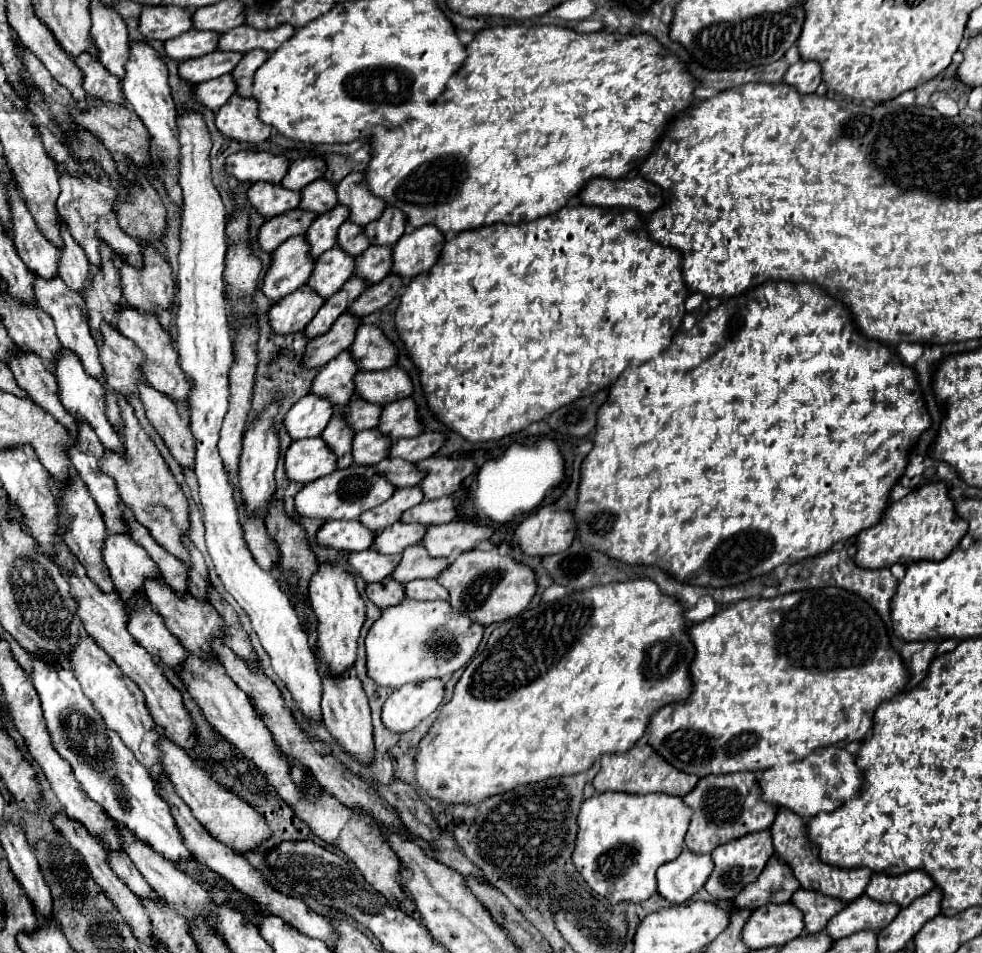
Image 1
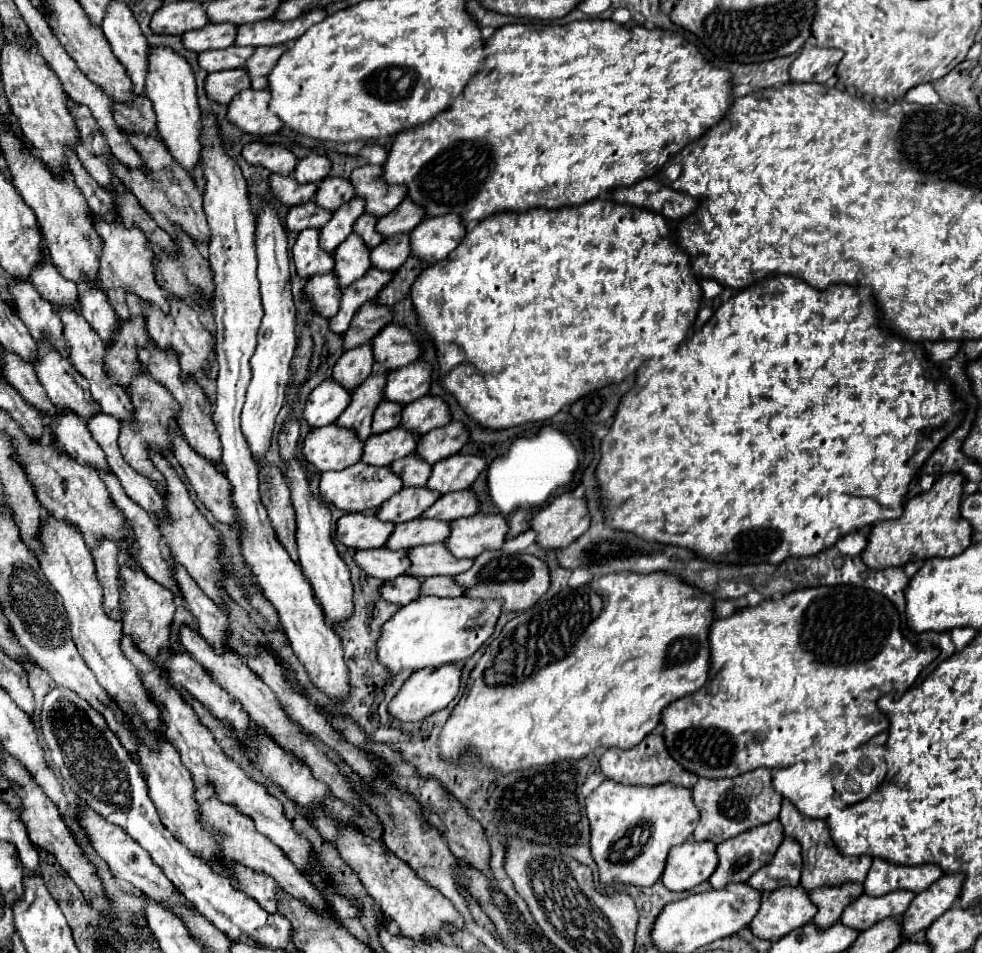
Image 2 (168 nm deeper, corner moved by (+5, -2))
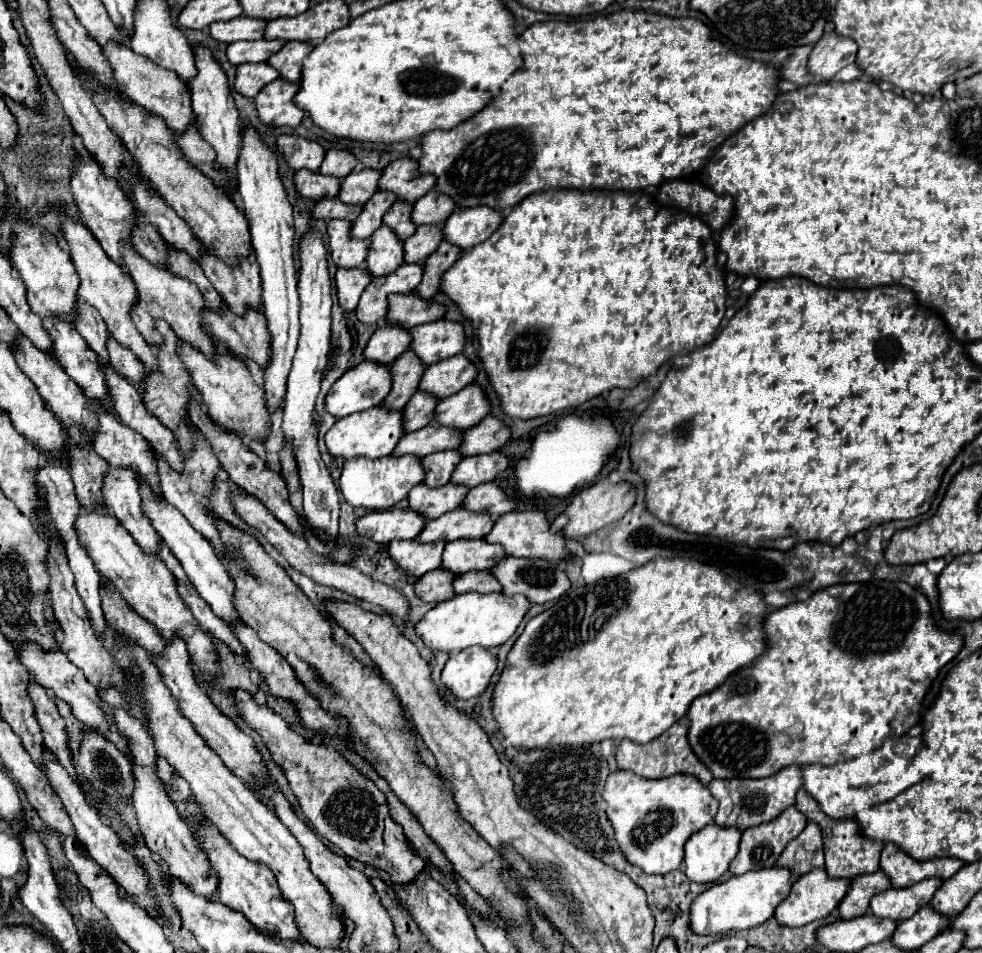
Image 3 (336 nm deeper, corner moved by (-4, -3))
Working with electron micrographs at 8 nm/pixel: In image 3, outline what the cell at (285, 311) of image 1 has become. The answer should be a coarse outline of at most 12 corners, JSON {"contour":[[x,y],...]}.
{"contour":[[365,268],[337,270],[337,296],[353,312],[373,280]]}

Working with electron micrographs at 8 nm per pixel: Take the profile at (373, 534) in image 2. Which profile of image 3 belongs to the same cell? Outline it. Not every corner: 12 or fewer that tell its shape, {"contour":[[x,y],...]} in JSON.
{"contour":[[413,510],[367,512],[357,534],[379,544],[415,540],[425,518]]}

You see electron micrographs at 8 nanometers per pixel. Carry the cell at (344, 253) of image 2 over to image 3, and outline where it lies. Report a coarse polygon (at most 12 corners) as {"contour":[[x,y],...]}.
{"contour":[[393,228],[373,234],[367,270],[387,276],[405,262]]}

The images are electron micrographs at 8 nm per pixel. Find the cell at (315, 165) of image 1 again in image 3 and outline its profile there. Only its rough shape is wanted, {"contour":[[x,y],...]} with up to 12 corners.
{"contour":[[327,150],[319,172],[343,180],[357,160],[349,150]]}

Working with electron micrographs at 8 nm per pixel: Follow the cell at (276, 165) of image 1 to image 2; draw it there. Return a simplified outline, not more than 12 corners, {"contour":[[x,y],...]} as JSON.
{"contour":[[250,143],[242,149],[248,165],[292,175],[296,157],[280,145]]}

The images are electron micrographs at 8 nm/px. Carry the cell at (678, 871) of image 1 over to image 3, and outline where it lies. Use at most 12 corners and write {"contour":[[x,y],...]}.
{"contour":[[709,824],[685,844],[685,874],[719,880],[741,830]]}

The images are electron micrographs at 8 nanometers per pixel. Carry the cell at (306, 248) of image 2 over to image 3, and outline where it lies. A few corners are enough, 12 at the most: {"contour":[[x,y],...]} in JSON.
{"contour":[[349,220],[327,228],[331,256],[339,268],[365,264],[369,240],[351,238]]}

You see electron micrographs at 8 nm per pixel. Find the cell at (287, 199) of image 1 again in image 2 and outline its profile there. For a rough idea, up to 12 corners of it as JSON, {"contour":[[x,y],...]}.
{"contour":[[270,175],[272,197],[286,207],[312,201],[314,183]]}

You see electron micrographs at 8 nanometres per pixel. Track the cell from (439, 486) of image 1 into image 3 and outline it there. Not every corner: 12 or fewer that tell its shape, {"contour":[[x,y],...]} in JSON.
{"contour":[[501,452],[465,456],[451,482],[473,488],[505,472]]}

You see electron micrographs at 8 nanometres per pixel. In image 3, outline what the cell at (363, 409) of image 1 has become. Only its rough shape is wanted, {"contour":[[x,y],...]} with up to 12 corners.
{"contour":[[415,392],[405,406],[403,424],[415,432],[431,424],[437,398]]}

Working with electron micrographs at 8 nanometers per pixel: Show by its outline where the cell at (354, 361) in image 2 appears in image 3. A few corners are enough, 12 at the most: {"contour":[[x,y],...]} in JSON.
{"contour":[[379,326],[365,360],[393,364],[411,346],[407,328]]}

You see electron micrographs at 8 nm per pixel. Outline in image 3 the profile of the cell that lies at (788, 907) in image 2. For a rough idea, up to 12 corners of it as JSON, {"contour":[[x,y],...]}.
{"contour":[[817,868],[801,876],[775,918],[795,928],[829,916],[851,888]]}

